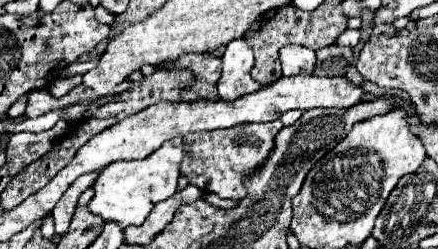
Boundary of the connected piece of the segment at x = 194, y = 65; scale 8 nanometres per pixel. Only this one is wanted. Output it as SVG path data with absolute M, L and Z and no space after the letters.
M213 53L203 55L181 55L175 63L179 69L191 69L195 73L195 83L185 87L181 93L183 101L195 101L197 97L209 97L217 101L217 81L221 77L221 59Z

